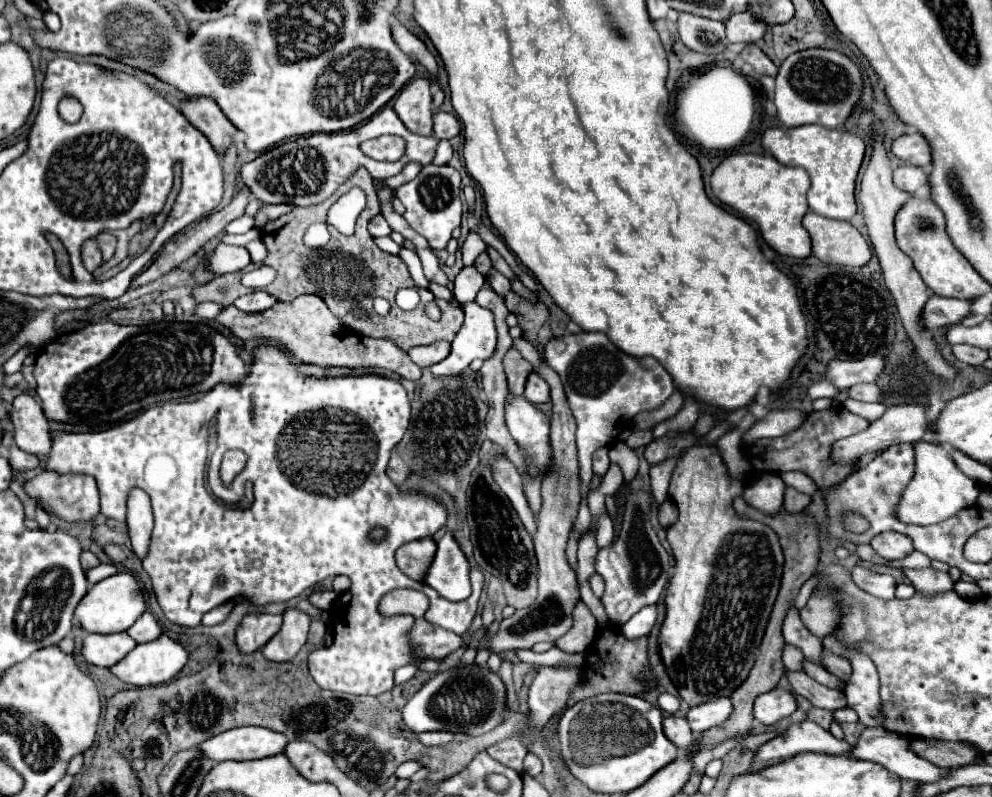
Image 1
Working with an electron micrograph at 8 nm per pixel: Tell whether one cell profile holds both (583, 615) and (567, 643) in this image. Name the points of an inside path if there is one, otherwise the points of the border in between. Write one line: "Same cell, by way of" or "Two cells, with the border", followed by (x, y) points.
Same cell, by way of (579, 629)

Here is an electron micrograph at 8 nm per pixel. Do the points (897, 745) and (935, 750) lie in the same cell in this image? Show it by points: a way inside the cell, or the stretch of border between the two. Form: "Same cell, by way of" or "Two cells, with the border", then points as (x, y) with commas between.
Two cells, with the border (909, 738), (910, 750), (916, 756), (929, 760), (938, 768), (950, 769)

